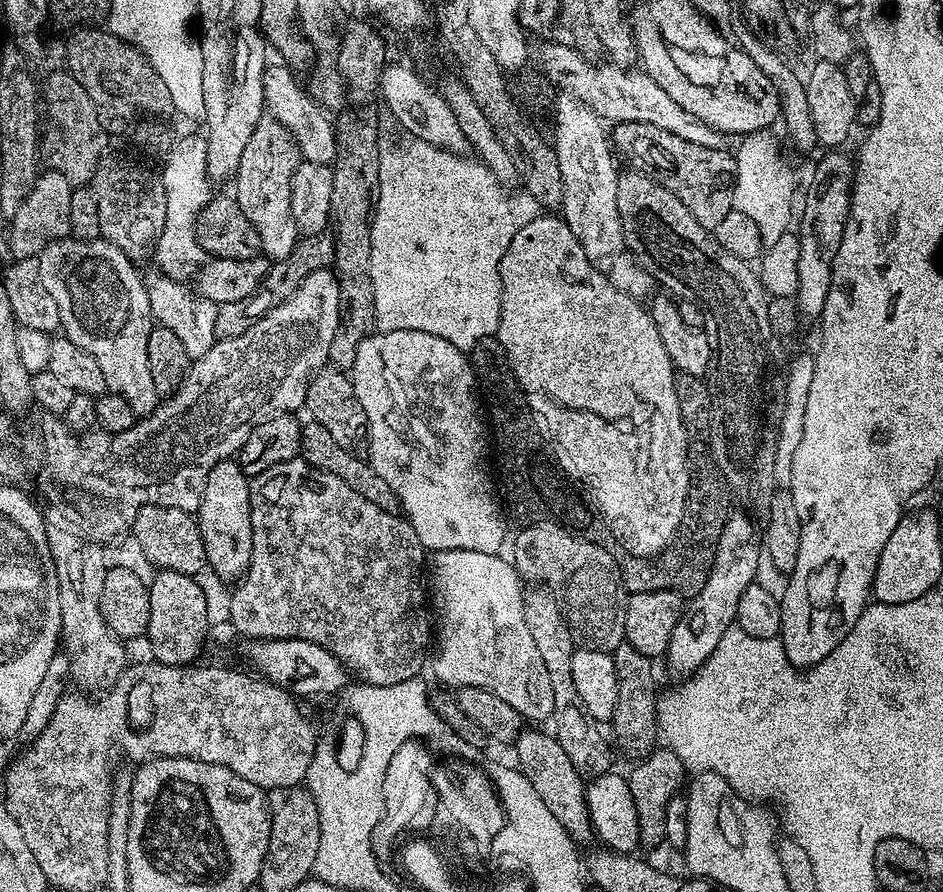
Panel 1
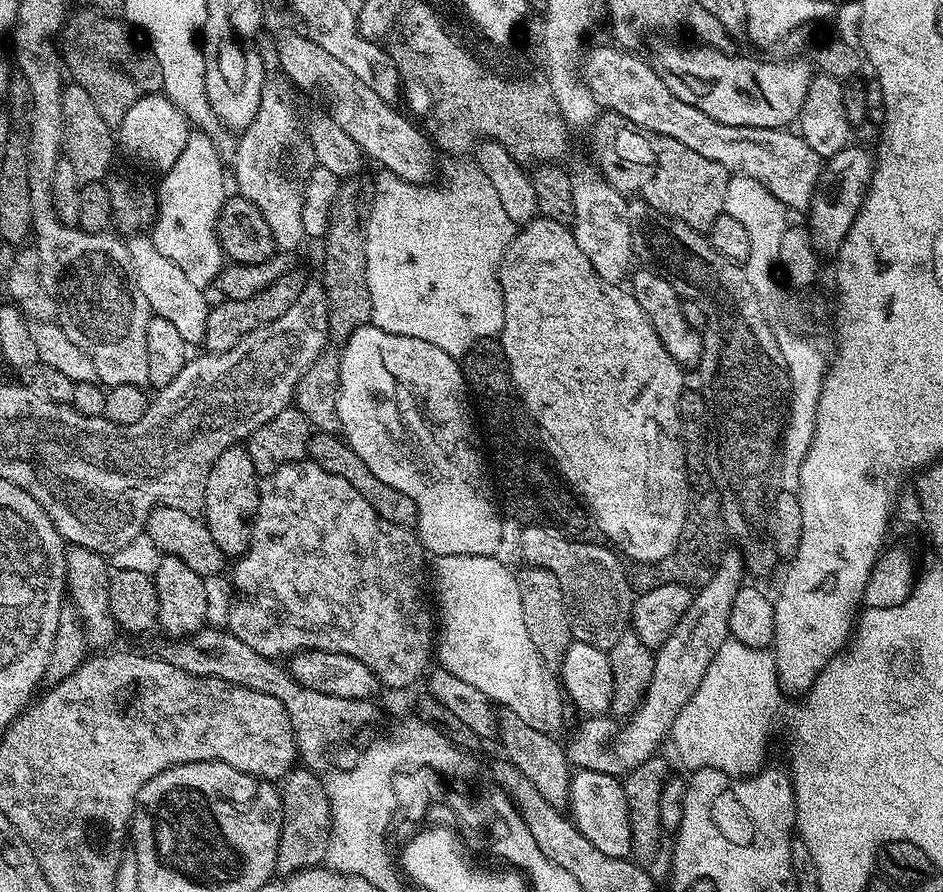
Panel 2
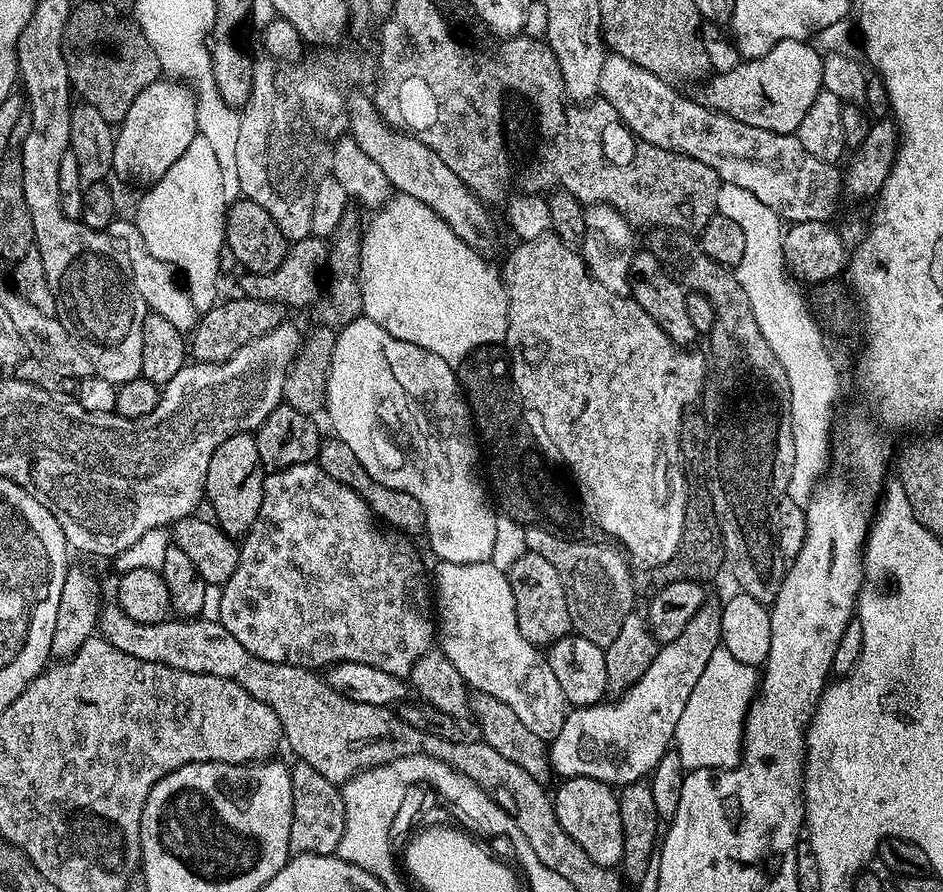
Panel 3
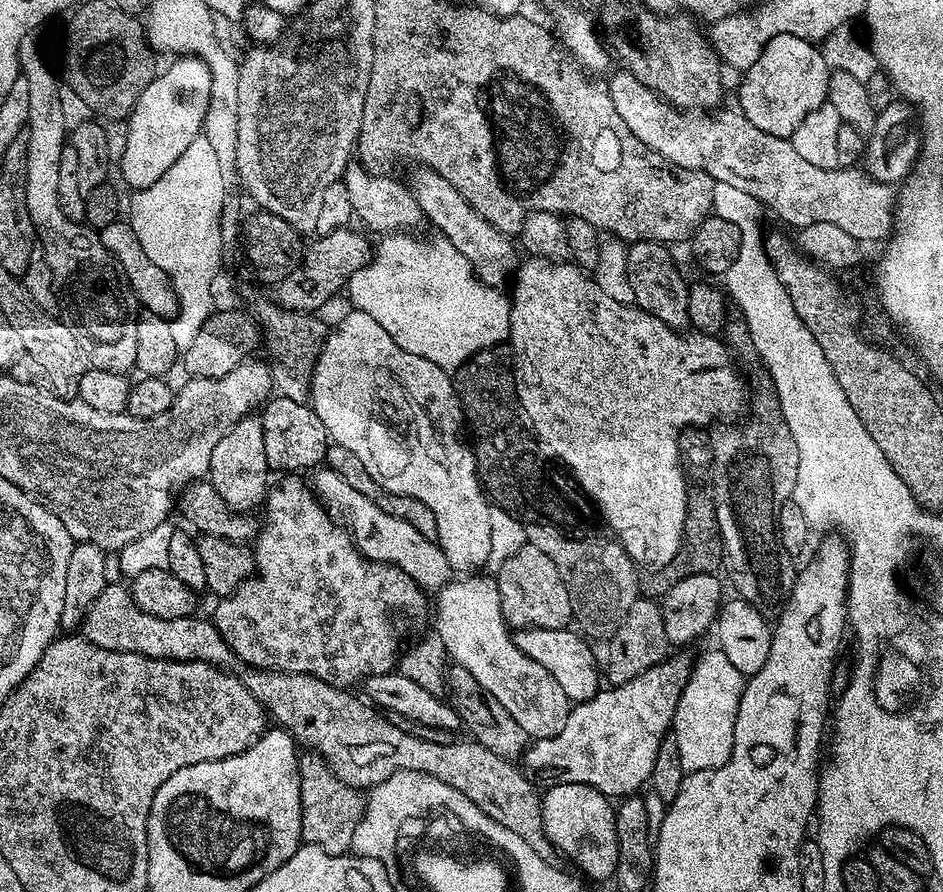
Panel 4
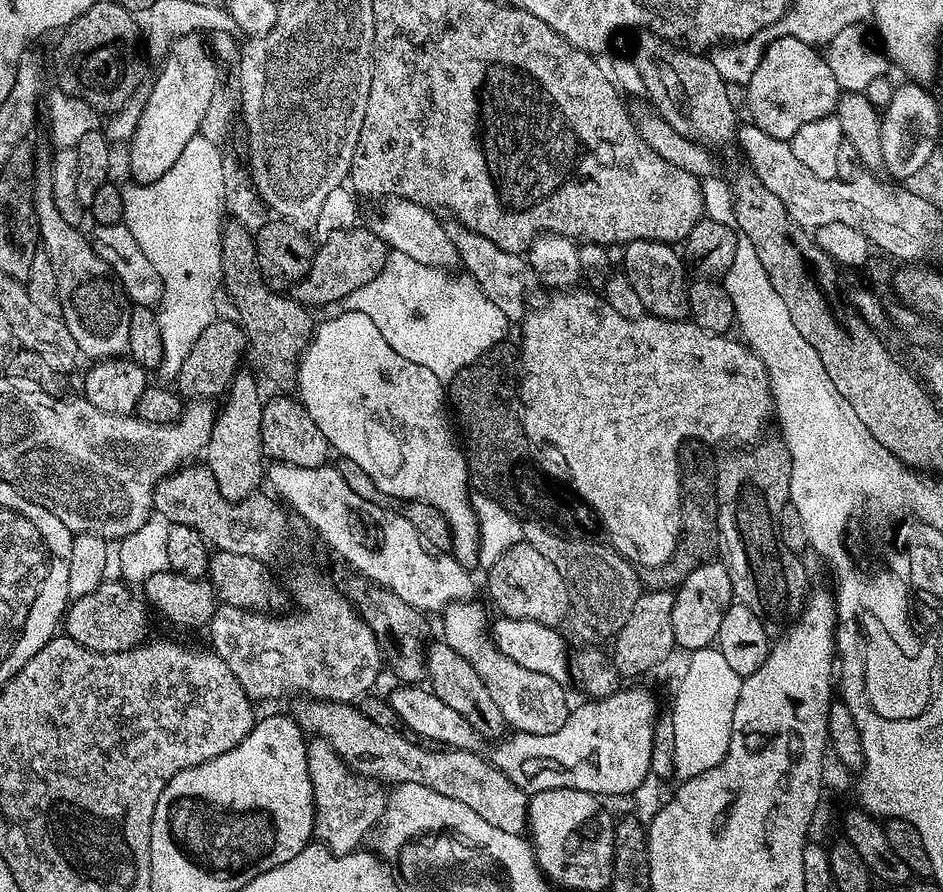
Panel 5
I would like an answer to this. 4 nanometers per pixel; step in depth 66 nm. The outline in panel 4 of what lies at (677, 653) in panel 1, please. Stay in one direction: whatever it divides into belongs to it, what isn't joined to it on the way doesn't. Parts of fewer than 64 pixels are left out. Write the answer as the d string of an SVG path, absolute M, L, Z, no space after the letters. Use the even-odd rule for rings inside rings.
M691 655L674 656L666 658L658 666L650 666L646 674L630 678L630 682L609 687L609 692L601 690L592 700L579 701L569 711L566 726L562 726L558 734L529 743L522 757L523 767L529 773L537 772L538 775L545 776L548 782L594 786L594 790L609 798L623 798L639 793L639 788L643 784L645 787L652 779L658 746L662 746L665 736L669 735L673 727L680 695L692 673L694 660Z

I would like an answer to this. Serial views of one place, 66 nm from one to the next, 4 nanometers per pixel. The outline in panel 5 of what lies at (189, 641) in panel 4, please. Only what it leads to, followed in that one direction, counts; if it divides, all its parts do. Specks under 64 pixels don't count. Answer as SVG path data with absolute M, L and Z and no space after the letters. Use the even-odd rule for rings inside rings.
M104 581L94 592L73 599L62 621L67 639L96 653L122 653L145 643L150 634L147 607L131 591L133 589L121 581Z

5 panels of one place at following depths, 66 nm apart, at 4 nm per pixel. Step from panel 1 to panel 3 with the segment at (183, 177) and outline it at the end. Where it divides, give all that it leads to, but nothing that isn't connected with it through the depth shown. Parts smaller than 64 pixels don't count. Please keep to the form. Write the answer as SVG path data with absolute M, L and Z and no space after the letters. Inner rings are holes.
M197 135L194 142L190 142L186 165L188 173L184 180L188 184L168 184L169 182L157 182L147 189L148 192L140 200L140 205L134 214L135 224L142 232L143 241L146 242L147 249L155 258L160 258L168 262L182 274L183 283L197 313L203 314L212 309L213 304L217 303L216 279L220 276L220 251L225 251L224 242L224 217L226 215L226 201L222 194L222 173L218 167L218 158L214 154L210 142L206 138Z

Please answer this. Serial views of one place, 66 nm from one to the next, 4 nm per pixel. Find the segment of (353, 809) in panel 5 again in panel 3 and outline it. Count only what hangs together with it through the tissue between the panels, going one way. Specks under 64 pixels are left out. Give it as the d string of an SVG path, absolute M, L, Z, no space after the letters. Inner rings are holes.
M299 762L291 765L292 789L294 790L294 818L290 822L290 853L316 852L320 856L333 855L342 842L346 826L344 793L332 784L314 766Z

